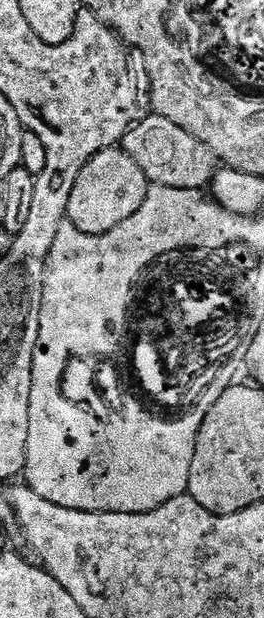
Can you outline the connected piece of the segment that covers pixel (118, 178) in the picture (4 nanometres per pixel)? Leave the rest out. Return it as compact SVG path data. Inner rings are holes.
M102 149L82 168L80 179L76 179L76 187L72 187L72 199L68 199L66 212L69 224L88 235L112 231L112 227L120 227L124 219L140 211L140 203L144 203L150 186L151 182L146 180L140 163L136 163L136 159L132 159L132 155L128 155L125 149Z

